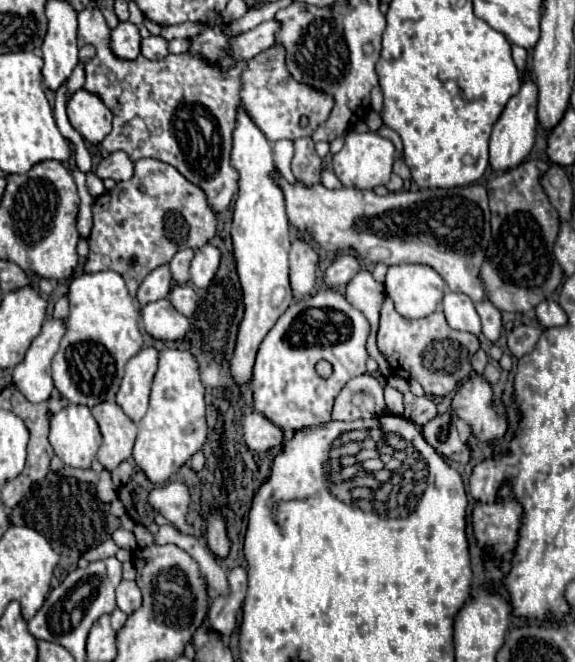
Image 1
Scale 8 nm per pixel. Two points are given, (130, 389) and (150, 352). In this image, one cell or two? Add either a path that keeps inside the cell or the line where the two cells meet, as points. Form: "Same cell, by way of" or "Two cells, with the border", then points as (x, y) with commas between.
Same cell, by way of (127, 378)

